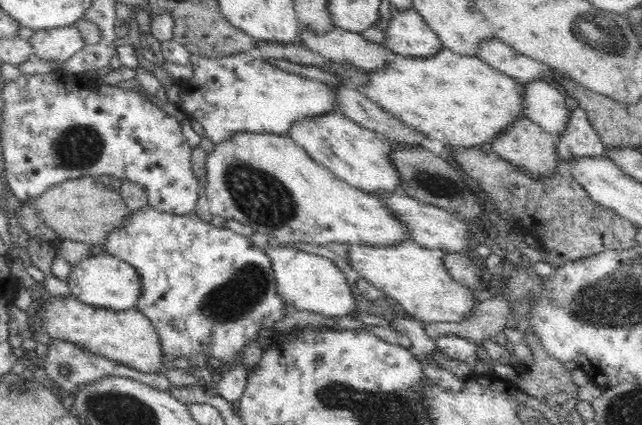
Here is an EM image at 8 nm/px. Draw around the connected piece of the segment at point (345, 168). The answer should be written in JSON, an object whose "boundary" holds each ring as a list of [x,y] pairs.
{"boundary":[[[327,112],[314,118],[306,117],[289,126],[287,135],[300,145],[318,164],[326,167],[350,186],[380,196],[402,192],[400,176],[392,164],[392,143],[374,131],[364,128],[341,113]]]}

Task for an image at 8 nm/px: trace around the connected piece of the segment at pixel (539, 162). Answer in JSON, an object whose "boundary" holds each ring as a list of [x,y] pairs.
{"boundary":[[[518,117],[510,123],[496,138],[491,140],[493,152],[502,159],[520,167],[532,177],[549,177],[557,172],[558,150],[555,142],[558,136],[546,132],[538,123],[532,122],[528,117]]]}

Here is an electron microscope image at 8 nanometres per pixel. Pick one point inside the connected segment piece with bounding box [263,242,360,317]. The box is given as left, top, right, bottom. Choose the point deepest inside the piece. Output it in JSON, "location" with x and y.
{"location":[310,282]}

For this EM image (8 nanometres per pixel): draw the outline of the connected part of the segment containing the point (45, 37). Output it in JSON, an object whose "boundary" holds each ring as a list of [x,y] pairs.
{"boundary":[[[76,26],[35,30],[27,41],[33,54],[61,64],[86,45]]]}

